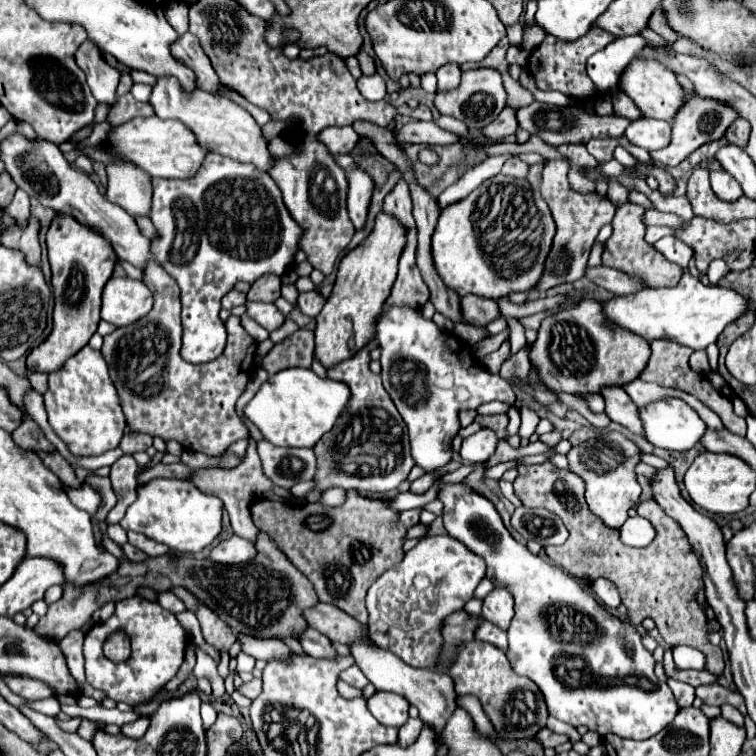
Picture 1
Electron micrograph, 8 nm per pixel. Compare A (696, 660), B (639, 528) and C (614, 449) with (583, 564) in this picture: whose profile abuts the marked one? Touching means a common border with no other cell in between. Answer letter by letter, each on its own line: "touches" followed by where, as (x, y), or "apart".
A: touches (694, 648)
B: touches (638, 546)
C: touches (587, 503)

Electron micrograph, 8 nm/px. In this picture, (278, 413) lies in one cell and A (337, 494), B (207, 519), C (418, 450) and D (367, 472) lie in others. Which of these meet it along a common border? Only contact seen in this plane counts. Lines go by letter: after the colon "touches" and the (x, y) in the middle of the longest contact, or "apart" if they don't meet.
A: apart
B: apart
C: apart
D: touches (343, 409)

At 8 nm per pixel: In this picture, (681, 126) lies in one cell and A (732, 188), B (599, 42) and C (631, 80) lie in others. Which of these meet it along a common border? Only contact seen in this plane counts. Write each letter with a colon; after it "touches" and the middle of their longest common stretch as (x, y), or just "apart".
A: apart
B: apart
C: touches (679, 111)

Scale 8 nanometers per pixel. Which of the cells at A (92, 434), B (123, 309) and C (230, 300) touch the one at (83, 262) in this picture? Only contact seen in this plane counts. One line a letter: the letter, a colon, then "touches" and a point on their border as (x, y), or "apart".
A: touches (69, 359)
B: touches (101, 297)
C: apart

